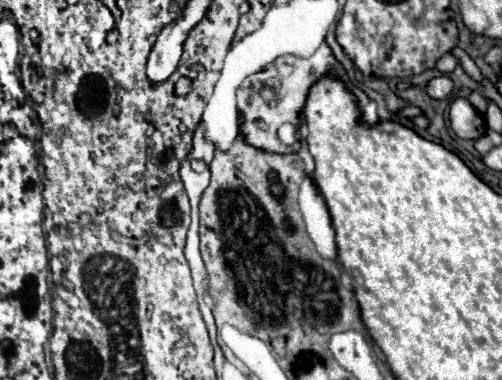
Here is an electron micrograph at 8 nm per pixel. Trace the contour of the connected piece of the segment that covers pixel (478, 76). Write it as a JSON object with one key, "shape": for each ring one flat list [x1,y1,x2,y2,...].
{"shape":[[456,47,456,51,452,51,452,55,456,55,458,57,458,61,460,61,460,65,464,67,464,71,476,81,476,83,482,83,484,81,484,75,480,73,480,69,476,67,476,63,460,49,460,47]]}

